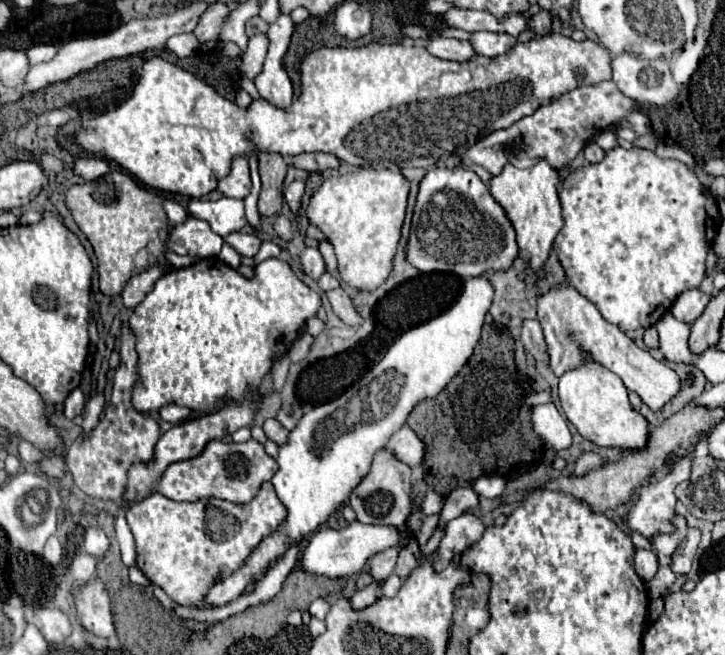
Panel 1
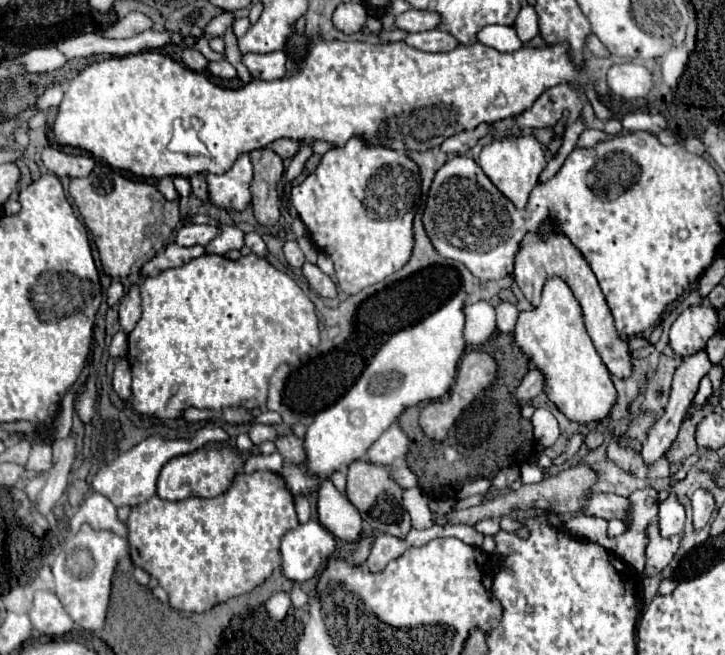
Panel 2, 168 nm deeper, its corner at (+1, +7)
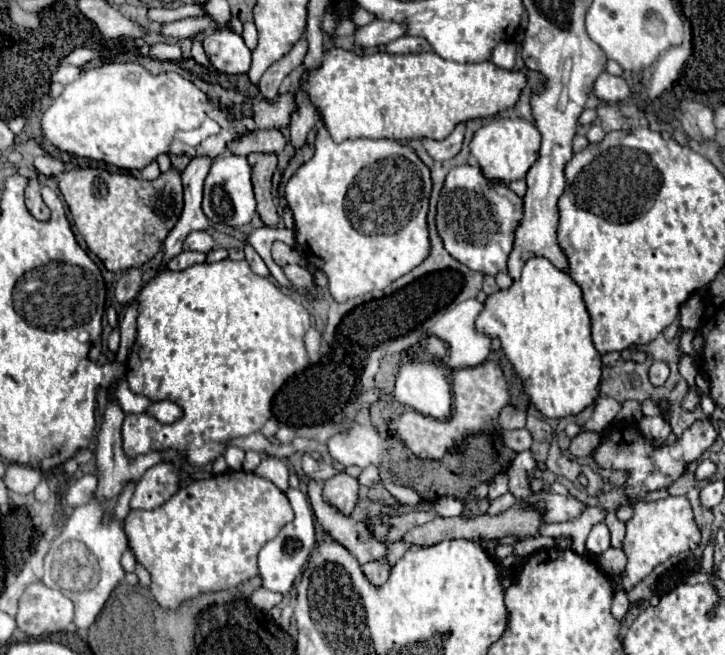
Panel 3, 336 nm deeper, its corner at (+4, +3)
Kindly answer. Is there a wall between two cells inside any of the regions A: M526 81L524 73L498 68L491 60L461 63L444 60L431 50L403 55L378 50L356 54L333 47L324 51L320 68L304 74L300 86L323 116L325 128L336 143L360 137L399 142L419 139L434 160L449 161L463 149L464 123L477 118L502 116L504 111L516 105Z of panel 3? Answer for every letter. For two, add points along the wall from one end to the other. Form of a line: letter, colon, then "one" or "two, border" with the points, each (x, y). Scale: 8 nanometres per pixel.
A: two, border (463, 123), (459, 123), (442, 139), (434, 139), (432, 137), (421, 137), (419, 139)

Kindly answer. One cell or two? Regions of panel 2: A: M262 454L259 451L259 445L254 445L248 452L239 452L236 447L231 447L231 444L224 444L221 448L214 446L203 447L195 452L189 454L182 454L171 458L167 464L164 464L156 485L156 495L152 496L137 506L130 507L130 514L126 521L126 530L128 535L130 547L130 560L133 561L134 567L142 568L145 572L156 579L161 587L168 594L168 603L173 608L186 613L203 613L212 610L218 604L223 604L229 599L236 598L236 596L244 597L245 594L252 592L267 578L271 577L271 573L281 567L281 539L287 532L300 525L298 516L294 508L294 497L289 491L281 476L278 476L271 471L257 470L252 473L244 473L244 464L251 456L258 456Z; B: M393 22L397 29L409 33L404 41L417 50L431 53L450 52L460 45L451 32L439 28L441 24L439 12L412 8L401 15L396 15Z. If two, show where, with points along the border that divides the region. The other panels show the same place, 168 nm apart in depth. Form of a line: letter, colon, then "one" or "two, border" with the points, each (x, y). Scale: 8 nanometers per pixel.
A: two, border (243, 473), (241, 472), (223, 493), (214, 497), (192, 496), (171, 501), (156, 495)
B: two, border (438, 27), (423, 31), (409, 33)

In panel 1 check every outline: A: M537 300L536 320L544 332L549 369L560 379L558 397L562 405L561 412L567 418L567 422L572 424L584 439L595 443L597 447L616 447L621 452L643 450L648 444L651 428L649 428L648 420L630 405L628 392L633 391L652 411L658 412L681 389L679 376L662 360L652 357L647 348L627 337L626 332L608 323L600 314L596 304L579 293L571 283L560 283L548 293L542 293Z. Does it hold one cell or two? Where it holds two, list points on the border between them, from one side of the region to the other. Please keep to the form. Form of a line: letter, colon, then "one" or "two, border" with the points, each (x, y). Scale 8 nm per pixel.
A: two, border (559, 377), (568, 368), (582, 362), (581, 354), (584, 351), (611, 370), (628, 391)

